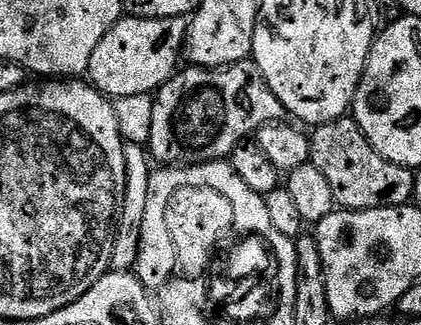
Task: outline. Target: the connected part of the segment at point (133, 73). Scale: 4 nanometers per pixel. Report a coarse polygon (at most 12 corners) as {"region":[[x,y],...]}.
{"region":[[115,21],[88,79],[111,100],[179,70],[188,23]]}

